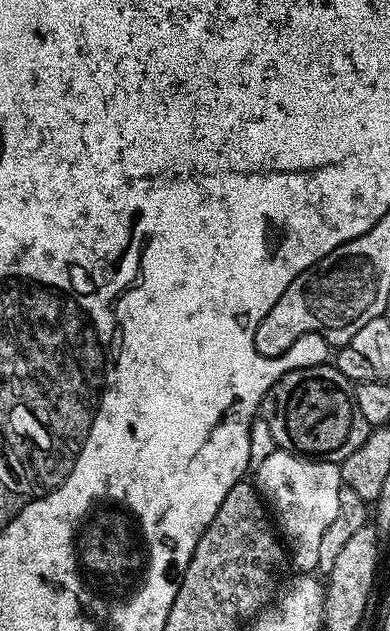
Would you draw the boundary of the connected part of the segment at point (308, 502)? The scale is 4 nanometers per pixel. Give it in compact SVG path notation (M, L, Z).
M277 451L266 455L266 459L255 466L255 472L254 484L270 510L275 528L283 534L282 541L286 546L287 556L288 553L292 556L293 567L304 575L319 570L318 551L322 548L322 535L326 535L326 527L330 527L332 520L338 516L338 491L342 487L339 464L334 461L305 459L292 451Z

